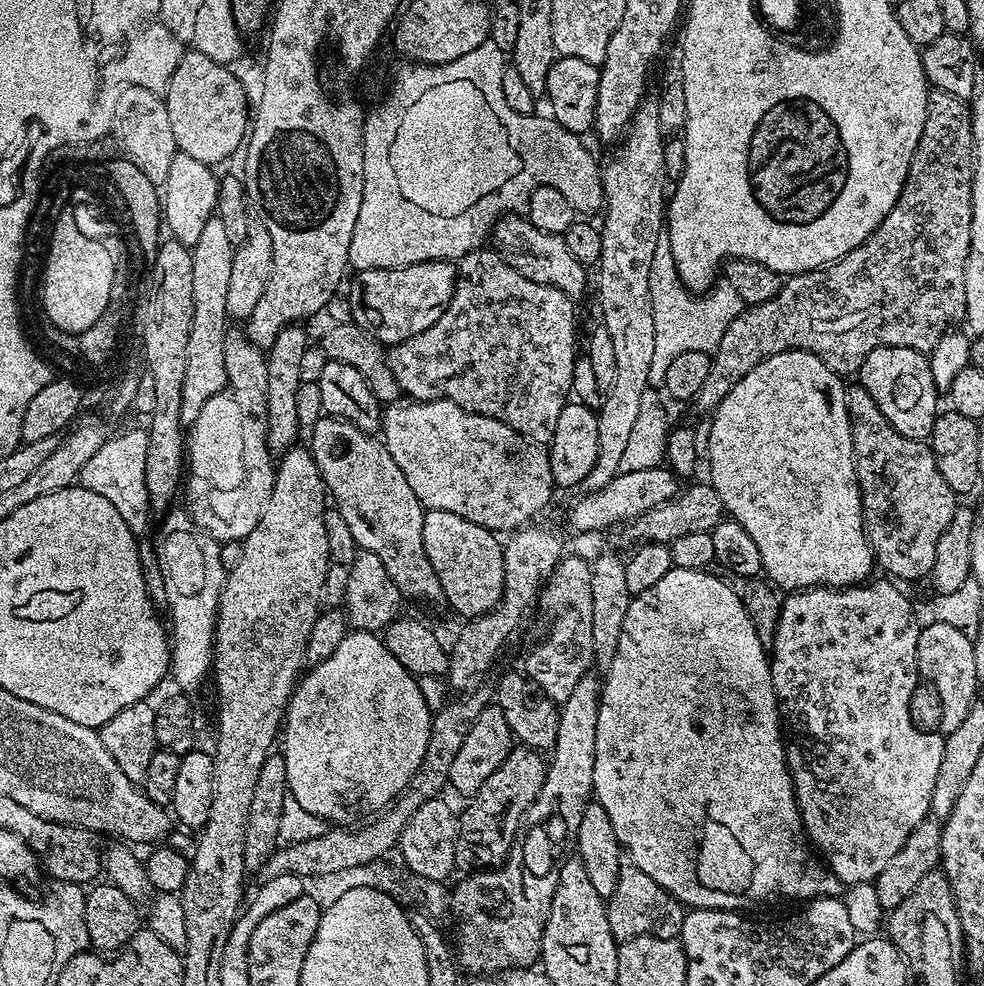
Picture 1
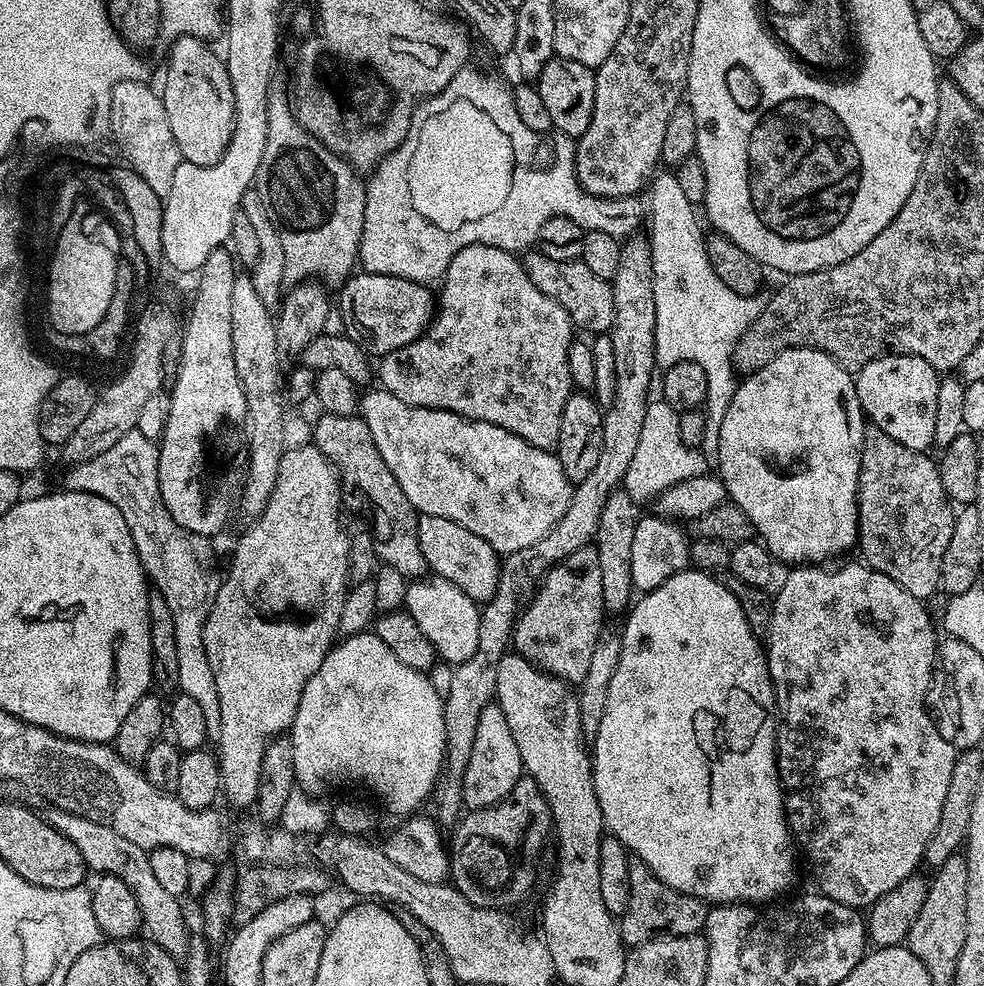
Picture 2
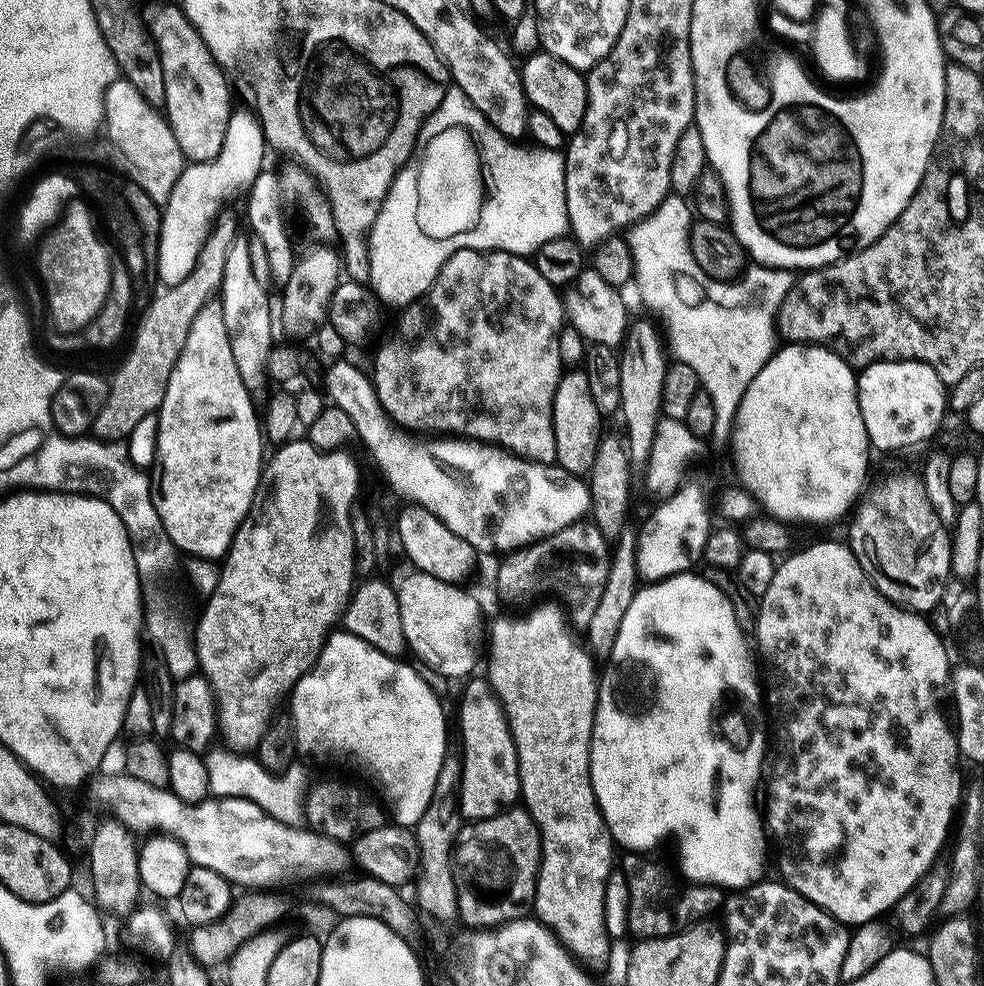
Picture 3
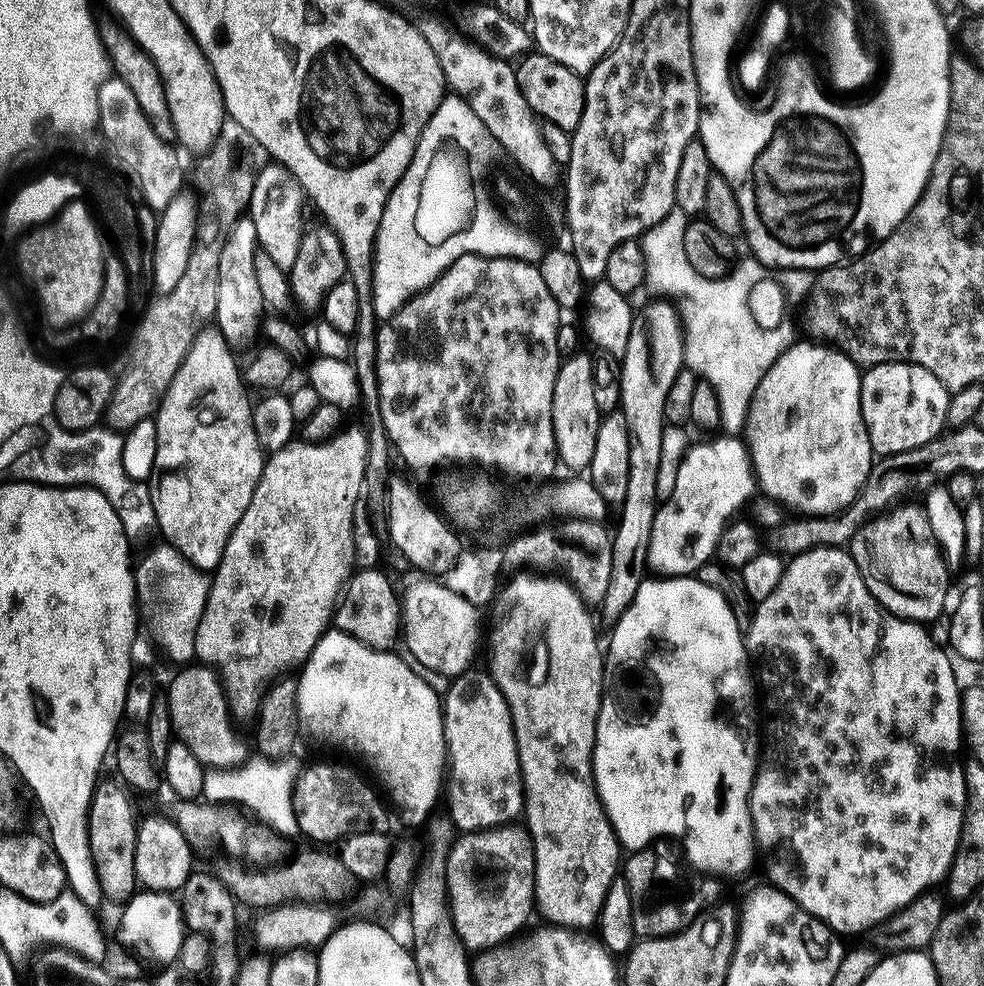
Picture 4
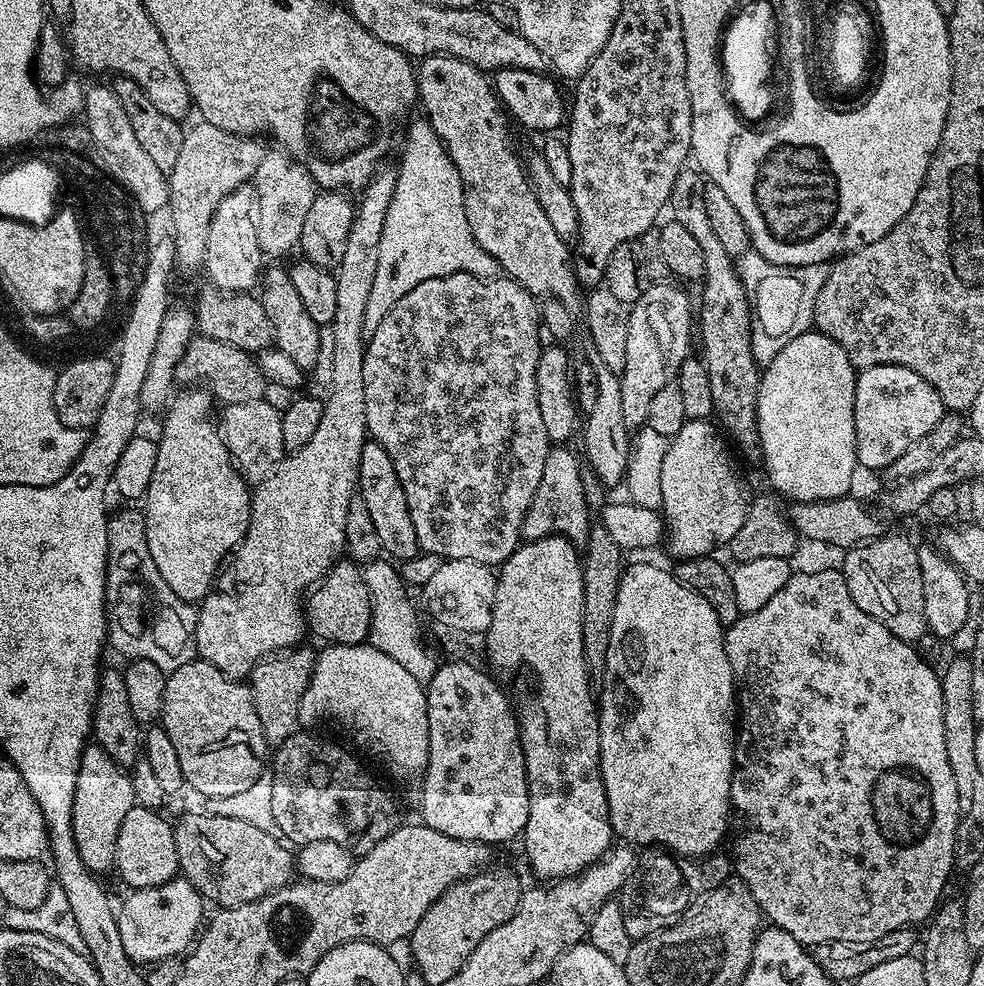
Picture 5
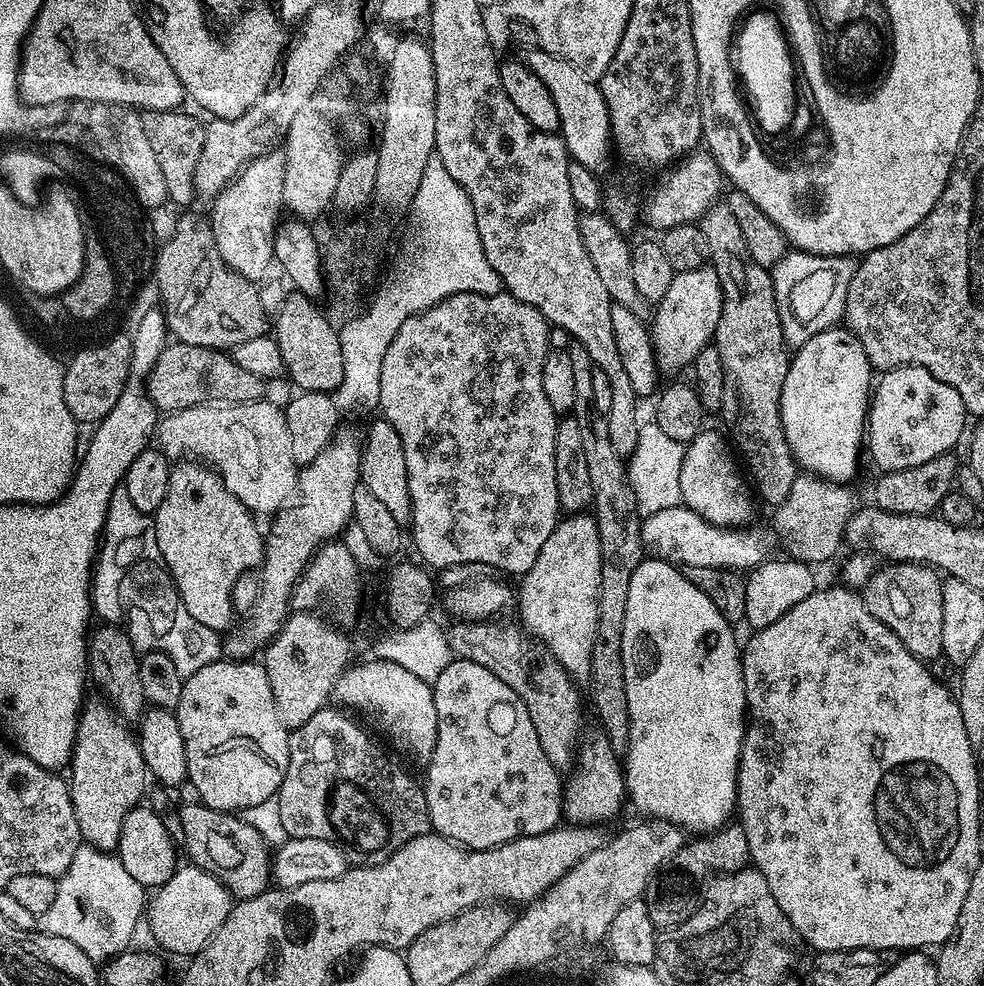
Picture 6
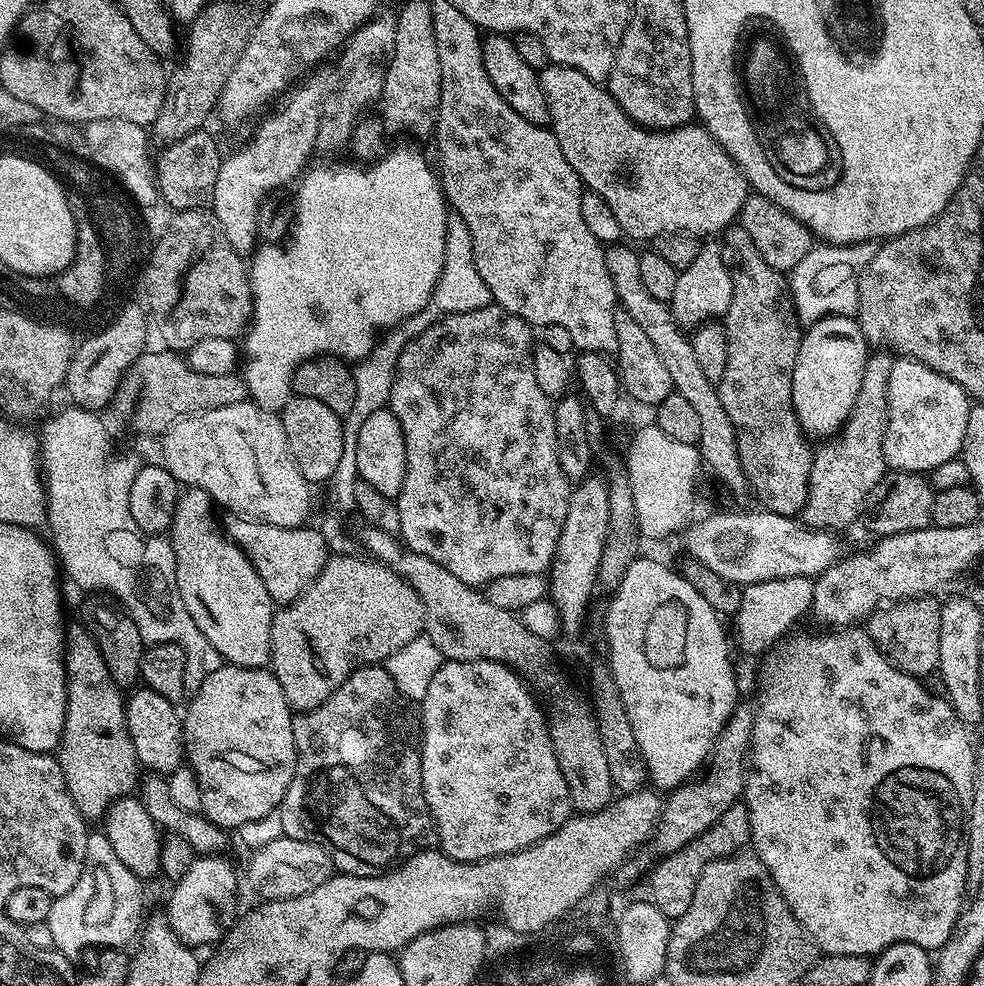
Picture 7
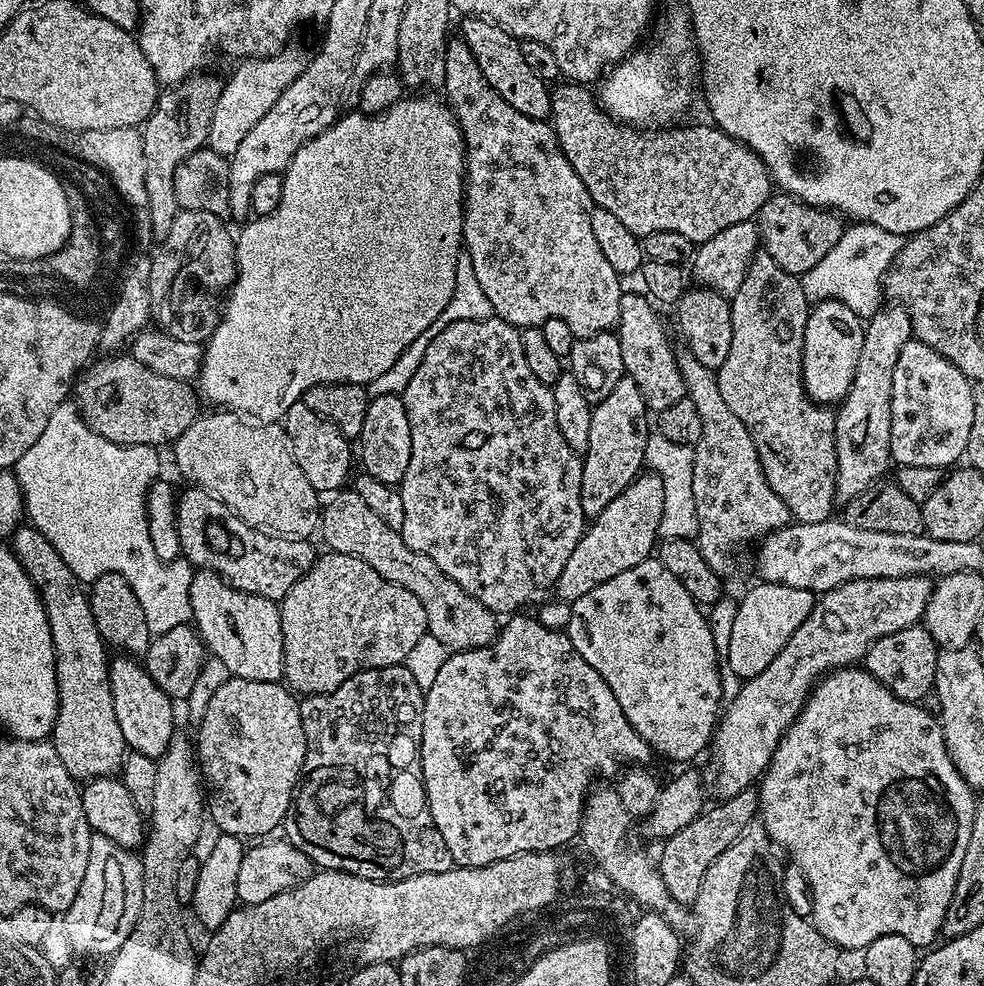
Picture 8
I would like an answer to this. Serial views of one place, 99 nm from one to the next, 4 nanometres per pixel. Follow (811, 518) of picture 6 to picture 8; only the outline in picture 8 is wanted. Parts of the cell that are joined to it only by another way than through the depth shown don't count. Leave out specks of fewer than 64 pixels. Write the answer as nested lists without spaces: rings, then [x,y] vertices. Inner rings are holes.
[[[895,302],[881,306],[864,324],[858,370],[854,370],[854,382],[850,382],[850,390],[836,412],[836,494],[841,501],[855,500],[871,484],[883,481],[884,471],[893,463],[890,422],[894,366],[898,366],[902,346],[912,339],[910,314]]]

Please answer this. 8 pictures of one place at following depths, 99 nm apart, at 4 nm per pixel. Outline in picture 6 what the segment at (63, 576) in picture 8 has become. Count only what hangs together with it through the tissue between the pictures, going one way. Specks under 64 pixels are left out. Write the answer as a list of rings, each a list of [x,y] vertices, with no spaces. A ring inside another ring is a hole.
[[[103,698],[89,699],[80,710],[80,721],[70,761],[70,769],[72,768],[70,791],[74,818],[78,818],[81,841],[103,852],[115,853],[119,849],[122,822],[126,814],[130,814],[130,810],[145,799],[144,783],[149,783],[150,780],[150,773],[142,758],[140,741],[134,735],[133,729],[131,732],[128,728],[131,727],[117,716],[116,709]]]

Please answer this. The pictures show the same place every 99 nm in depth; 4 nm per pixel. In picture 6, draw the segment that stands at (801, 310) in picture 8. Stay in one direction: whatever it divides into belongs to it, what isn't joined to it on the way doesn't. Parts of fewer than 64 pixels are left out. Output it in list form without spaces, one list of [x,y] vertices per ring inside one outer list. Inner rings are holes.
[[[718,202],[706,210],[698,223],[702,234],[706,234],[710,264],[722,286],[722,310],[714,337],[714,351],[720,355],[720,372],[724,375],[718,415],[732,435],[734,448],[736,443],[740,451],[742,464],[744,459],[743,467],[755,495],[759,499],[761,496],[769,506],[775,506],[790,494],[798,465],[786,442],[780,417],[782,382],[786,382],[790,349],[779,332],[780,311],[774,296],[772,273],[750,254],[742,226],[738,226],[737,209]]]

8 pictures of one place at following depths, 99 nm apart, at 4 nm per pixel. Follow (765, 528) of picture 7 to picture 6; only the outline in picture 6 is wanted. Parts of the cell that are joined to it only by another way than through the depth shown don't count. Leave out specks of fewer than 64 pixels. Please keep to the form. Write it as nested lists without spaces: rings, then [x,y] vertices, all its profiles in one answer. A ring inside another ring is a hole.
[[[679,503],[673,508],[644,516],[640,537],[649,557],[666,560],[669,564],[751,570],[763,564],[769,555],[767,538],[752,527],[719,528],[716,524],[706,522],[706,518],[702,518],[694,510],[684,507],[683,503]]]

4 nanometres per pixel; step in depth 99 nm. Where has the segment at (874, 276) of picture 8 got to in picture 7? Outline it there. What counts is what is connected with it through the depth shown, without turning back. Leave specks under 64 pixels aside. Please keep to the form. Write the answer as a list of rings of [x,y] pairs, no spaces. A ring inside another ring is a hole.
[[[817,243],[794,266],[787,277],[788,289],[792,291],[792,304],[796,307],[796,316],[801,325],[807,326],[827,316],[855,317],[858,310],[858,286],[860,275],[874,258],[876,248],[871,243],[830,244]]]

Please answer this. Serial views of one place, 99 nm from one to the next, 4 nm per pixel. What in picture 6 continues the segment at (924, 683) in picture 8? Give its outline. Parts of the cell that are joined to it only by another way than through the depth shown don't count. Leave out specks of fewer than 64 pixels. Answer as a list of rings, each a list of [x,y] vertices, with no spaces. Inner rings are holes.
[[[892,562],[881,567],[864,585],[864,605],[890,629],[919,660],[932,662],[942,653],[942,580],[937,569],[926,564]]]

